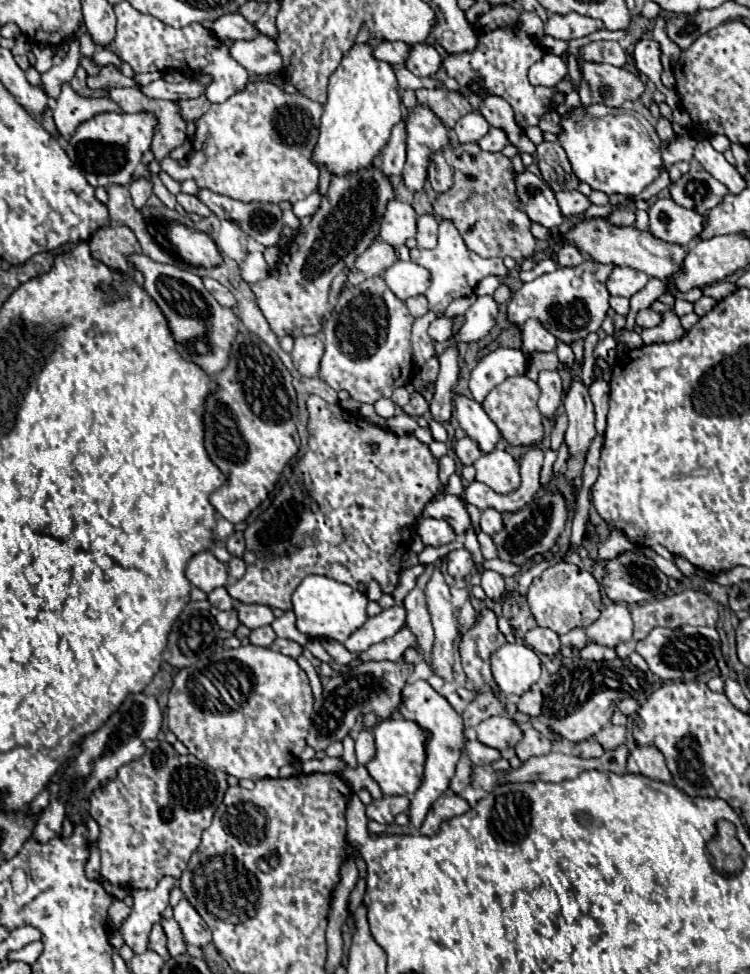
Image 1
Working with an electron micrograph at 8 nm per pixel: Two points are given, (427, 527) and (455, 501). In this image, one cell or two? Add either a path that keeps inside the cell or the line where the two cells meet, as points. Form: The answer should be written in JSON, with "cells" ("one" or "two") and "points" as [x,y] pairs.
{"cells":"two","points":[[421,516],[437,519],[446,519],[446,522],[448,522],[448,524],[452,526],[453,531],[457,534],[457,537],[459,539]]}

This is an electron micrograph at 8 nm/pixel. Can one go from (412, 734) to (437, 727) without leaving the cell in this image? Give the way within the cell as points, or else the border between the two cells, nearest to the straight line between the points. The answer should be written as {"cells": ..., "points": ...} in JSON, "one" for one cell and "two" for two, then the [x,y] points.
{"cells":"two","points":[[404,718],[417,722],[429,734],[429,740],[426,744],[424,777],[418,791],[414,794],[414,797],[410,798]]}

